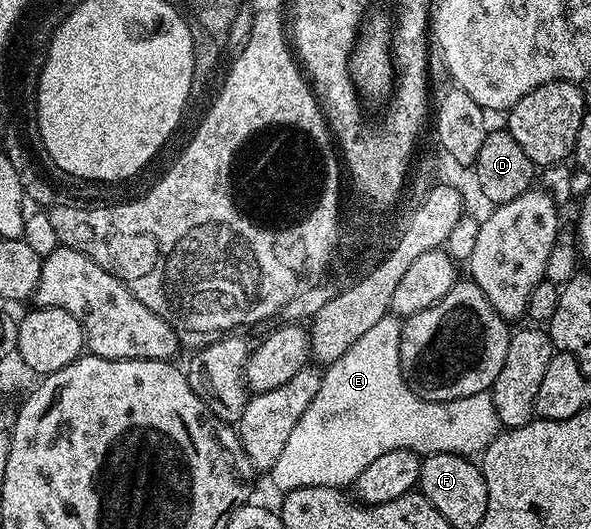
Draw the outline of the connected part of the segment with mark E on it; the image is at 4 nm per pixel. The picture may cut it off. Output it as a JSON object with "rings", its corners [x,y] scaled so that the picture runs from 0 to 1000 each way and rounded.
{"rings":[[[653,597],[648,605],[640,605],[618,633],[607,635],[607,643],[601,643],[601,650],[594,650],[594,658],[587,658],[574,681],[555,686],[543,709],[540,741],[533,741],[533,756],[526,756],[526,764],[519,764],[519,779],[506,786],[506,802],[499,802],[479,856],[462,879],[459,902],[475,930],[514,919],[589,921],[589,911],[591,917],[602,913],[607,892],[614,892],[621,877],[633,873],[640,862],[648,862],[648,854],[663,851],[699,851],[707,862],[807,862],[848,822],[851,807],[827,737],[804,741],[804,749],[777,749],[777,756],[761,760],[724,760],[685,724],[675,681],[679,618],[680,611],[670,599]]]}

